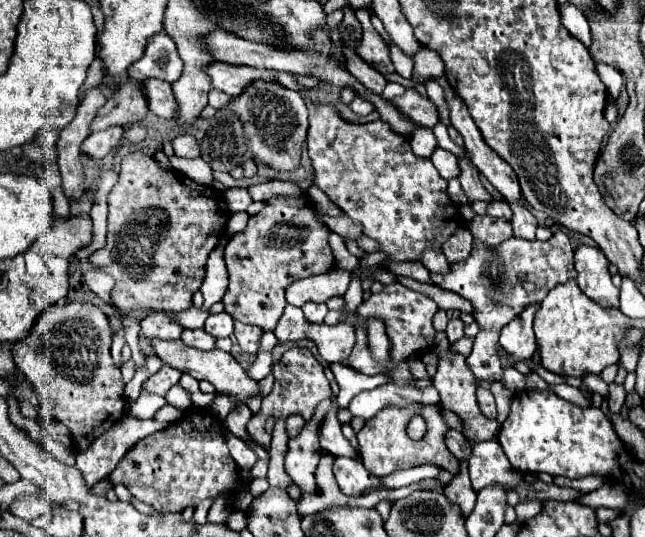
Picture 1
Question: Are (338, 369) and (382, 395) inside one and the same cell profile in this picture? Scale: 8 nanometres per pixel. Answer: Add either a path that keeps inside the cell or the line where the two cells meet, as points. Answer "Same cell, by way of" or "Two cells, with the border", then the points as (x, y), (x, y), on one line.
Two cells, with the border (348, 408), (351, 400), (357, 394), (377, 388), (377, 386), (386, 384), (388, 381)

